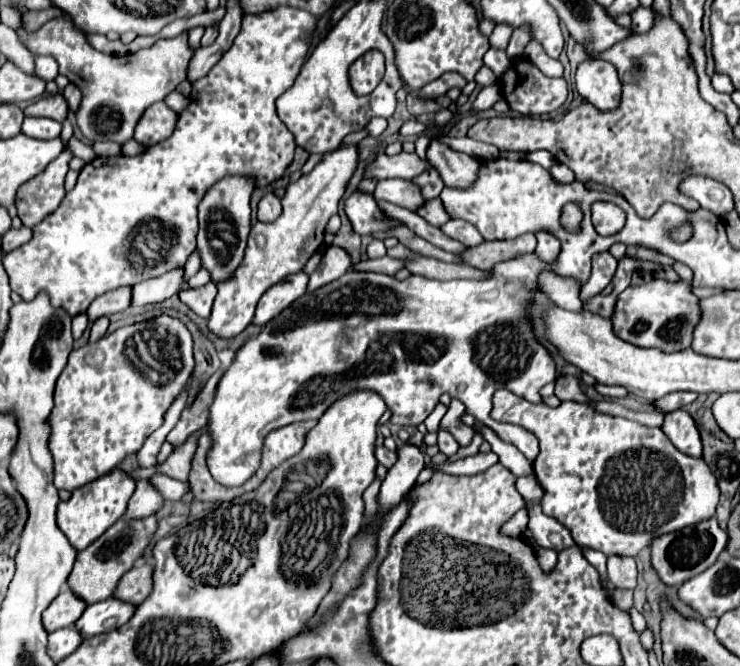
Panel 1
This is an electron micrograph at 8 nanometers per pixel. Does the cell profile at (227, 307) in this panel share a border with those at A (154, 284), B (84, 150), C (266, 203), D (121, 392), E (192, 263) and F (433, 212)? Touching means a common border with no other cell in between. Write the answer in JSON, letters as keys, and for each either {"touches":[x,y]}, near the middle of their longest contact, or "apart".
{"A":"apart","B":"apart","C":{"touches":[277,218]},"D":"apart","E":"apart","F":"apart"}

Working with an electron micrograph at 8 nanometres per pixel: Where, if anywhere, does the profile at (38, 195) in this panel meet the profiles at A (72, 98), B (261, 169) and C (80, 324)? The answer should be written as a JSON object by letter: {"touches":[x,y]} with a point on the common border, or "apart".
{"A":"apart","B":{"touches":[51,212]},"C":"apart"}

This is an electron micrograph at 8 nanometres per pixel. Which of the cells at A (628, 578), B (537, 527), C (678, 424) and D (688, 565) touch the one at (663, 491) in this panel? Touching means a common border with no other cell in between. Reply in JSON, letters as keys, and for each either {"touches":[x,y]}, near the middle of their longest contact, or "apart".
{"A":{"touches":[621,555]},"B":{"touches":[558,522]},"C":{"touches":[676,446]},"D":{"touches":[679,530]}}

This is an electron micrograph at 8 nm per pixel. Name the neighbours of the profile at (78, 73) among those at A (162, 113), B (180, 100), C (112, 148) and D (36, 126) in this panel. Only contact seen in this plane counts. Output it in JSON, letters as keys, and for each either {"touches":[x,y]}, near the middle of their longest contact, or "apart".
{"A":{"touches":[142,114]},"B":{"touches":[168,94]},"C":{"touches":[107,140]},"D":"apart"}

